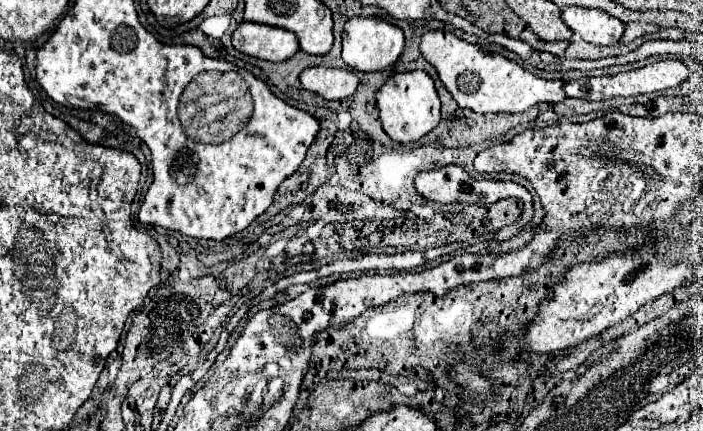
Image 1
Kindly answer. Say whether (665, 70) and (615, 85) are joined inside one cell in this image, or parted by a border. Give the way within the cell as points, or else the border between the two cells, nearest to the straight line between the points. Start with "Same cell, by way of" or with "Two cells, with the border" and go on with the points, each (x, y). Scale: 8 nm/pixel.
Same cell, by way of (625, 90)

